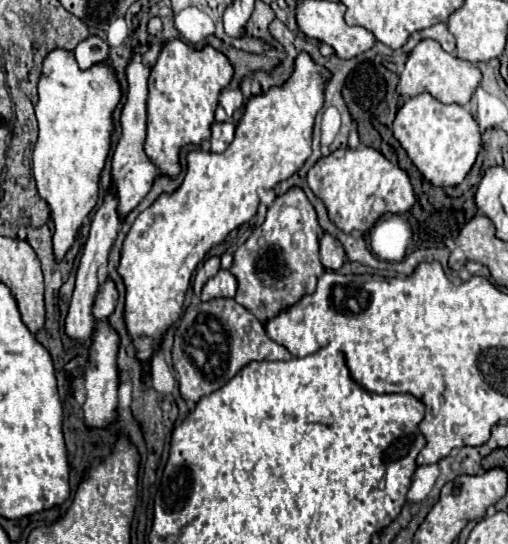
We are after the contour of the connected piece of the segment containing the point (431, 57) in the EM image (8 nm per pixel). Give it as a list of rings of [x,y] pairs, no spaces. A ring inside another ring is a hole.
[[[420,40],[418,46],[410,52],[410,56],[406,60],[406,68],[400,74],[398,94],[412,98],[412,96],[418,96],[422,92],[428,92],[436,100],[440,100],[442,104],[466,106],[472,92],[478,88],[480,80],[482,80],[482,72],[478,70],[476,64],[460,60],[460,58],[444,52],[436,40]]]

